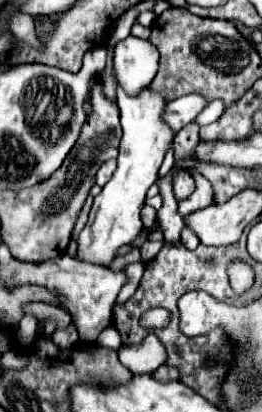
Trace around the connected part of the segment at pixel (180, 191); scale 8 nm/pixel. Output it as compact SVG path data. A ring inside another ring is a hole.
M187 171L175 173L175 177L173 177L173 189L175 189L175 197L179 201L187 199L195 191L195 181L193 181L191 173L187 173Z

